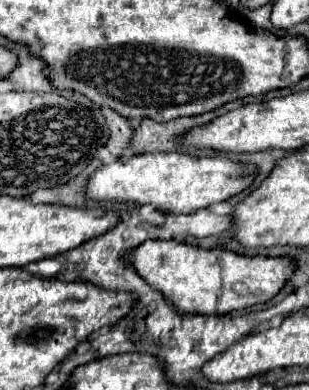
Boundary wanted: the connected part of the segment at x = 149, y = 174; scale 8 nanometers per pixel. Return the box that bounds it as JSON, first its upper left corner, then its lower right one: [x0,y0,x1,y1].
[87,152,259,214]

